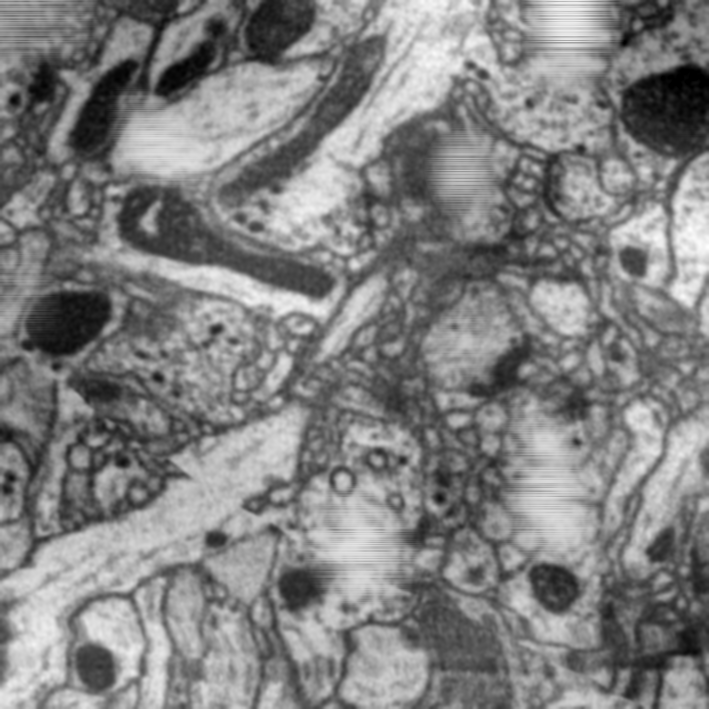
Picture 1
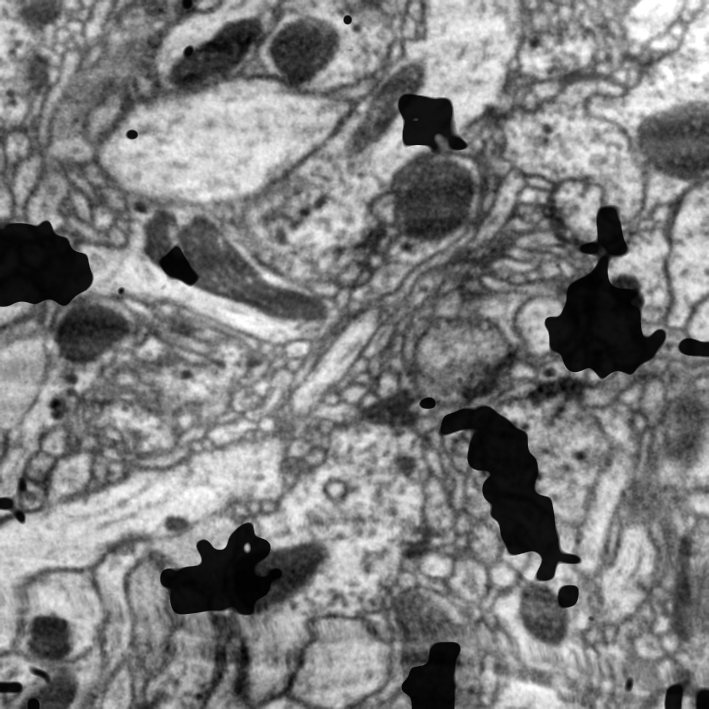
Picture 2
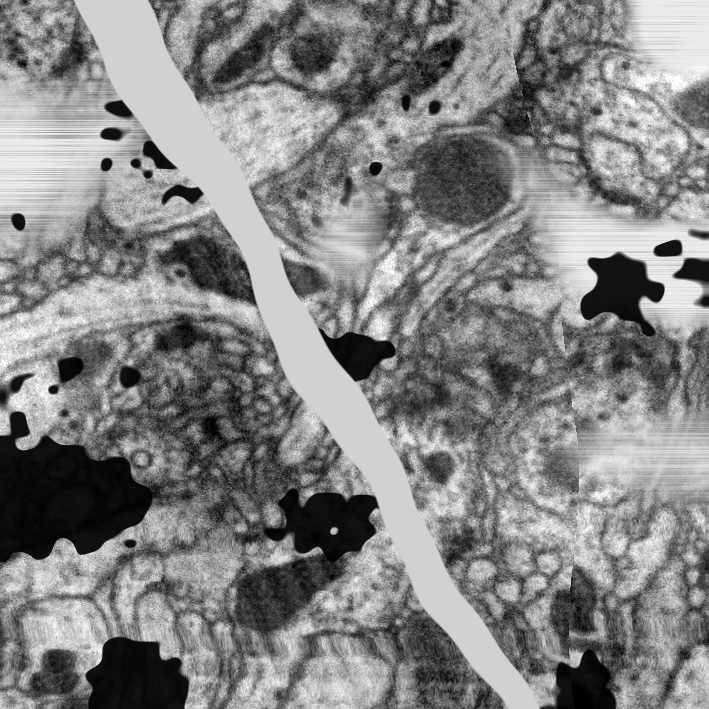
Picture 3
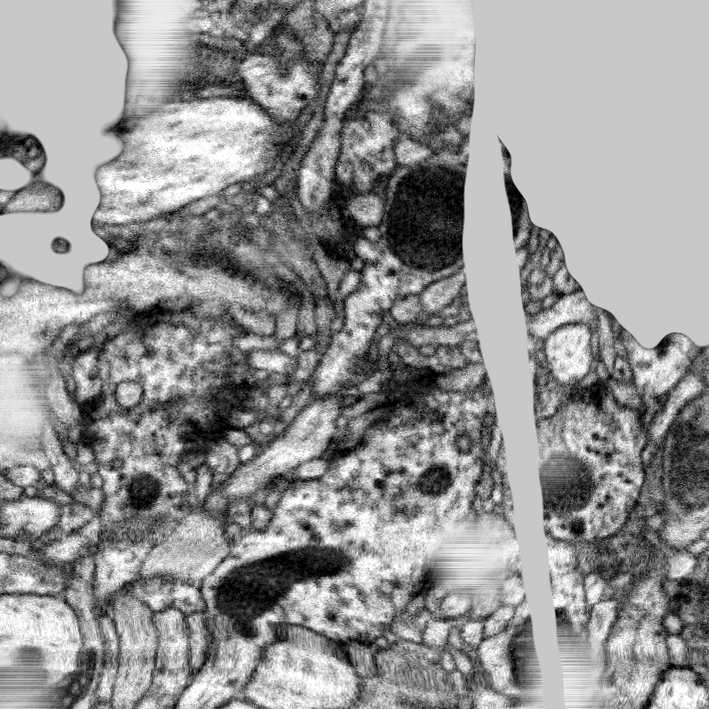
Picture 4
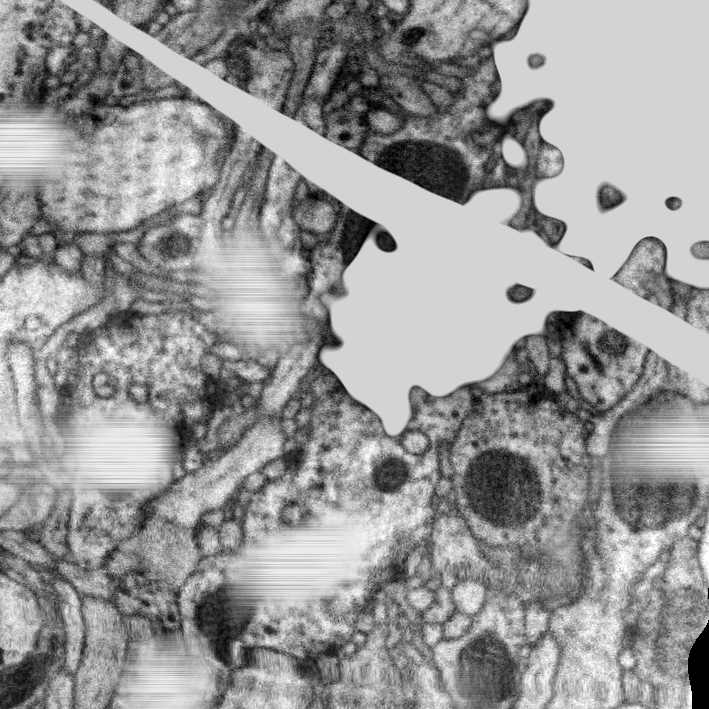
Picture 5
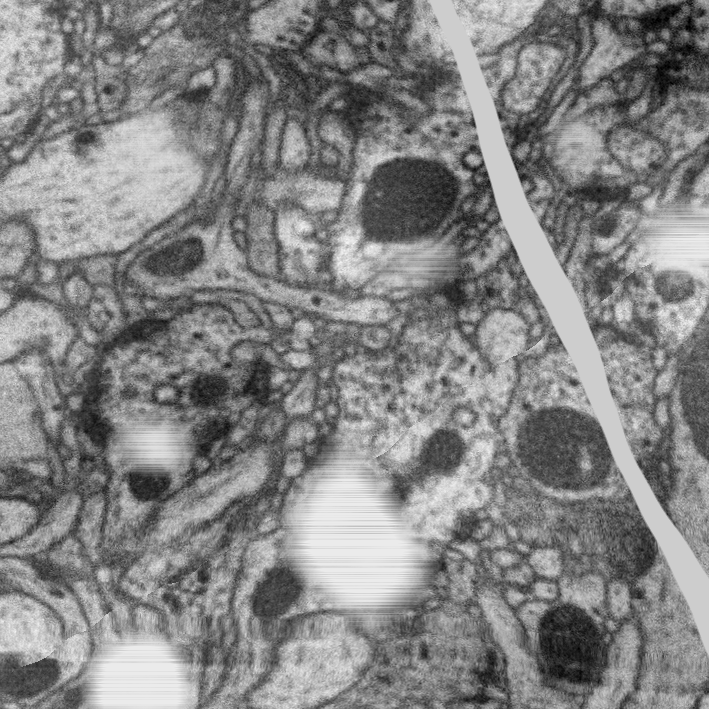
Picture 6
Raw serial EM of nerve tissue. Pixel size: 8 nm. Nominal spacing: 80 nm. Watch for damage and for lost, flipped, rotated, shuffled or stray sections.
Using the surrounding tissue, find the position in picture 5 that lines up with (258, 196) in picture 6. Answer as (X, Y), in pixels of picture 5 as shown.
(249, 203)

